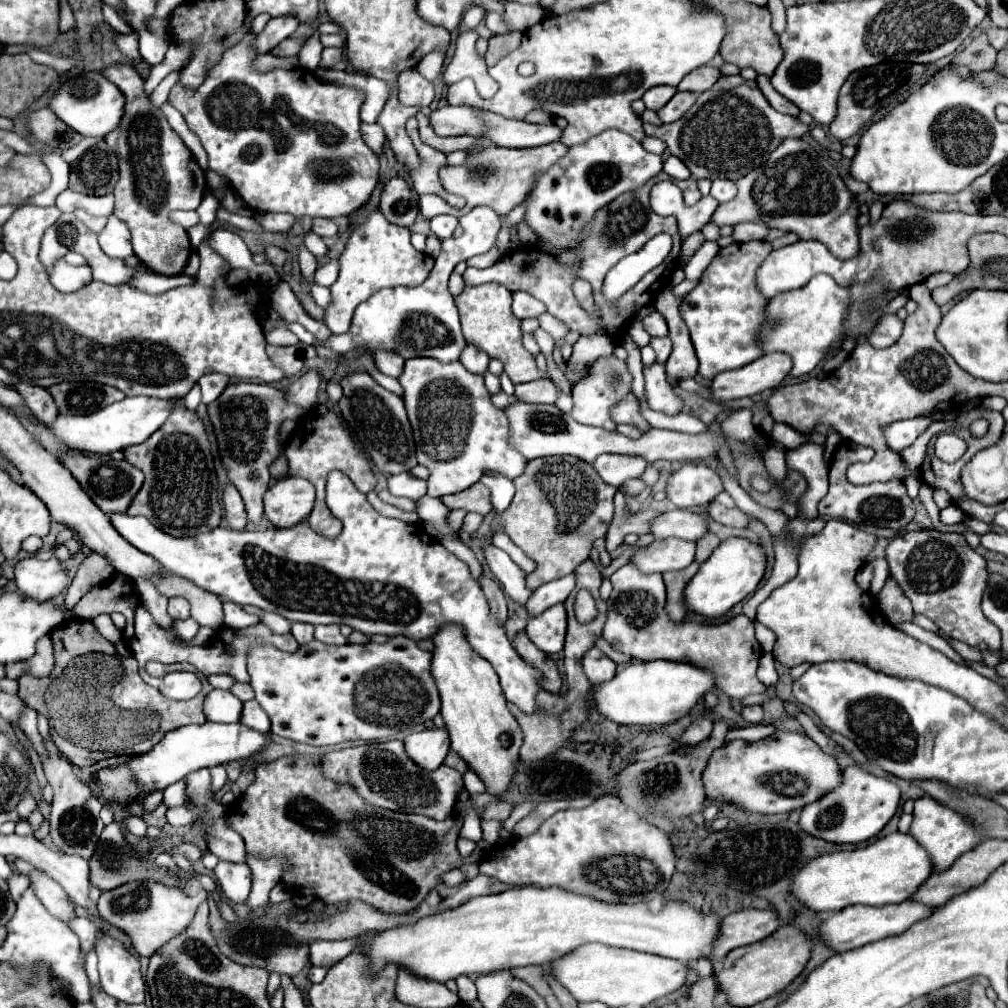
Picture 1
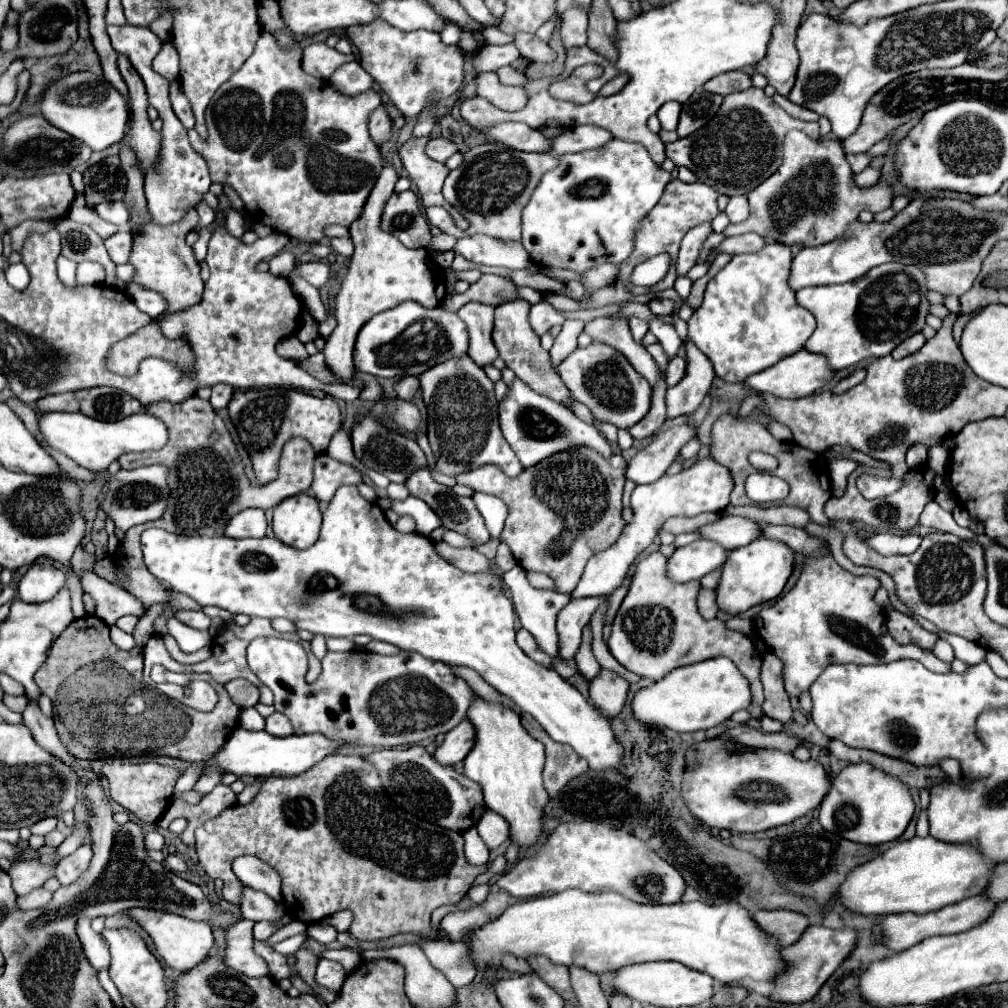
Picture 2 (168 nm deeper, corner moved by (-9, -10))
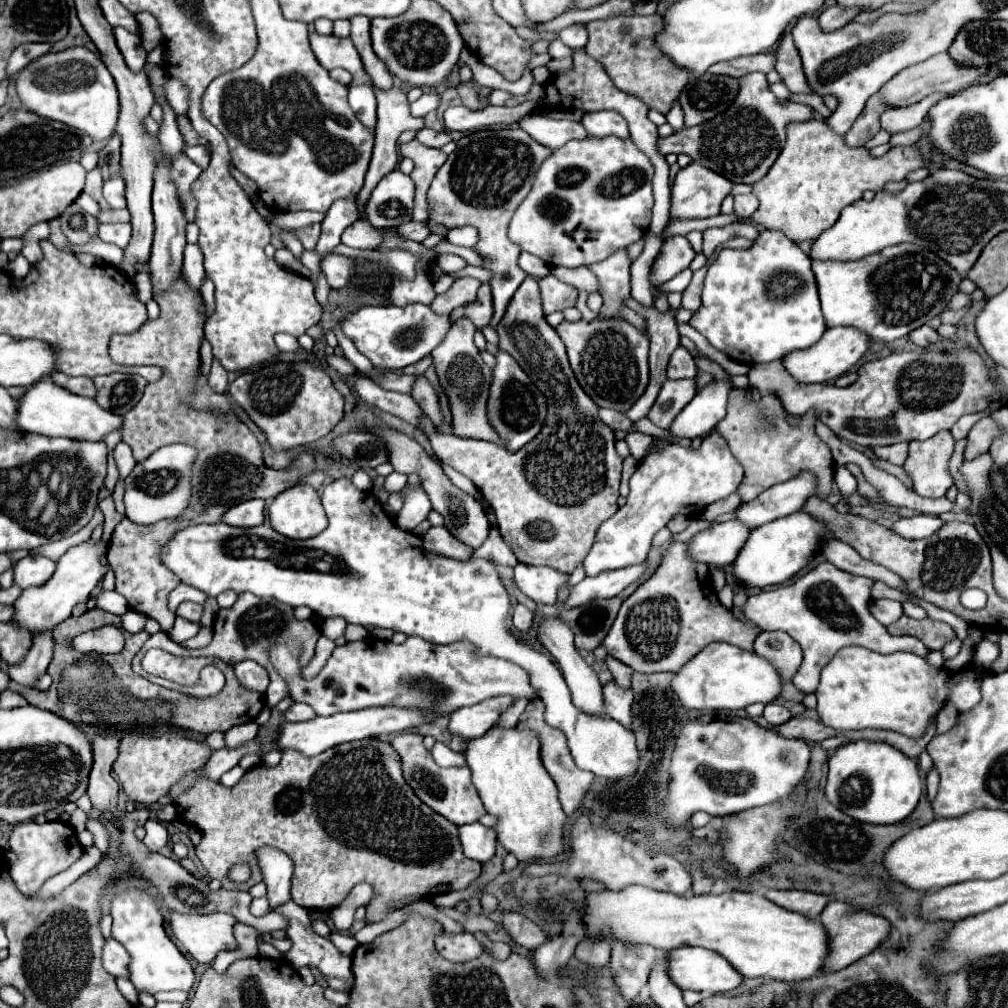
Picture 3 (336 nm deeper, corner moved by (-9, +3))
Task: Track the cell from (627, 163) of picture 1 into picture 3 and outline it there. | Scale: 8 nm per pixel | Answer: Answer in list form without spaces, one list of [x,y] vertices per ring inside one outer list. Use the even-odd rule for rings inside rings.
[[[582,139],[568,141],[564,147],[554,149],[552,155],[542,163],[536,173],[532,191],[518,205],[508,237],[512,243],[520,245],[522,251],[540,257],[550,267],[582,267],[604,261],[620,247],[628,247],[642,239],[648,231],[652,215],[652,163],[632,139]]]

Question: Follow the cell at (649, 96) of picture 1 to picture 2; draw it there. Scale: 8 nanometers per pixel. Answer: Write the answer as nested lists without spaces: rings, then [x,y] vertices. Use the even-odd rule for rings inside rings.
[[[666,102],[658,110],[658,118],[660,118],[660,124],[664,130],[676,130],[678,116],[680,116],[680,102]]]

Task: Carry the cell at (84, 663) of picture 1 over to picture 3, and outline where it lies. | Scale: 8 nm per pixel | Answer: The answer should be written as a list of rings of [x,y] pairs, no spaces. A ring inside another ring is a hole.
[[[90,609],[80,617],[70,617],[64,623],[58,623],[54,627],[56,635],[56,651],[54,659],[48,667],[48,673],[52,675],[54,683],[50,685],[48,691],[36,691],[30,687],[16,685],[10,681],[8,689],[18,691],[22,697],[28,699],[30,705],[48,709],[56,715],[64,715],[66,719],[72,719],[74,723],[88,723],[88,725],[100,725],[100,727],[130,727],[130,729],[156,729],[156,727],[182,727],[182,729],[192,729],[198,733],[212,733],[212,731],[228,731],[234,725],[242,725],[248,721],[254,721],[258,713],[264,709],[264,695],[258,691],[250,691],[242,687],[234,675],[234,667],[218,659],[218,669],[226,675],[226,685],[224,689],[214,695],[214,697],[188,697],[178,691],[164,689],[160,685],[154,685],[146,681],[144,677],[138,677],[130,661],[132,657],[142,649],[142,645],[148,641],[148,633],[126,633],[126,647],[118,655],[84,655],[66,645],[68,639],[96,629],[104,625],[120,625],[120,617],[100,611],[100,609]],[[168,691],[168,695],[164,693]],[[164,697],[170,697],[174,703],[166,701]]]

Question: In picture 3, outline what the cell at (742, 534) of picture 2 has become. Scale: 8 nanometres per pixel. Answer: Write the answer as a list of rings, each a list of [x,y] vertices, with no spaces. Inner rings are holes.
[[[810,471],[798,473],[794,479],[766,489],[760,497],[738,507],[738,519],[748,529],[756,529],[788,513],[800,511],[802,505],[816,495],[816,477]]]

